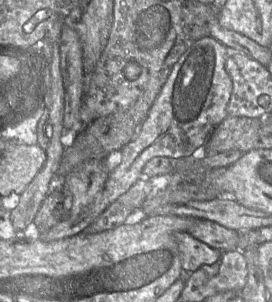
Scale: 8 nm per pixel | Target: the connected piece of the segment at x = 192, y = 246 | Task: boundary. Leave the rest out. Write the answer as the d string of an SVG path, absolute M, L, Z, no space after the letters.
M177 232L175 238L182 269L189 273L197 270L202 265L213 264L221 259L222 251L210 247L187 232Z

